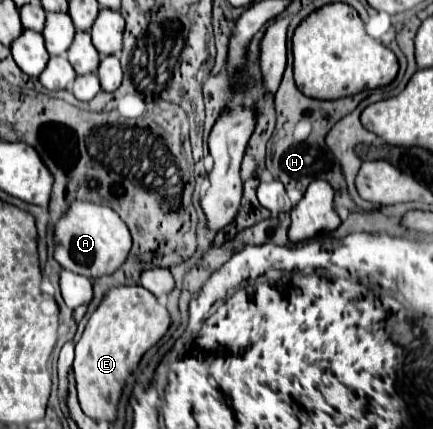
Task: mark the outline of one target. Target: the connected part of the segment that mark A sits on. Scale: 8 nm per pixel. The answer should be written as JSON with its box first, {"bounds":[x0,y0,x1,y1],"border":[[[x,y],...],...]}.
{"bounds":[54,200,132,280],"border":[[[84,200],[74,202],[68,208],[68,212],[58,220],[54,240],[56,240],[54,258],[60,262],[60,266],[68,268],[70,272],[84,274],[92,280],[116,272],[126,262],[128,252],[132,248],[130,230],[122,222],[122,218],[108,206],[90,204]]]}

